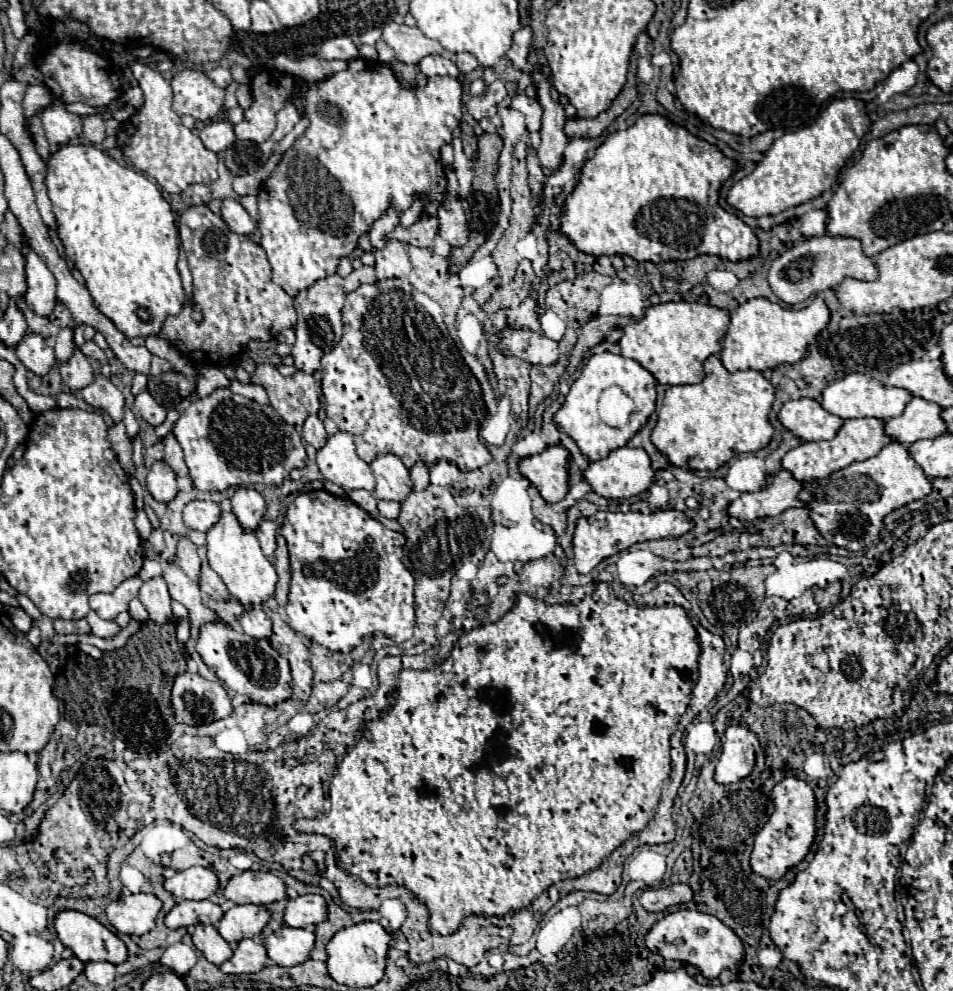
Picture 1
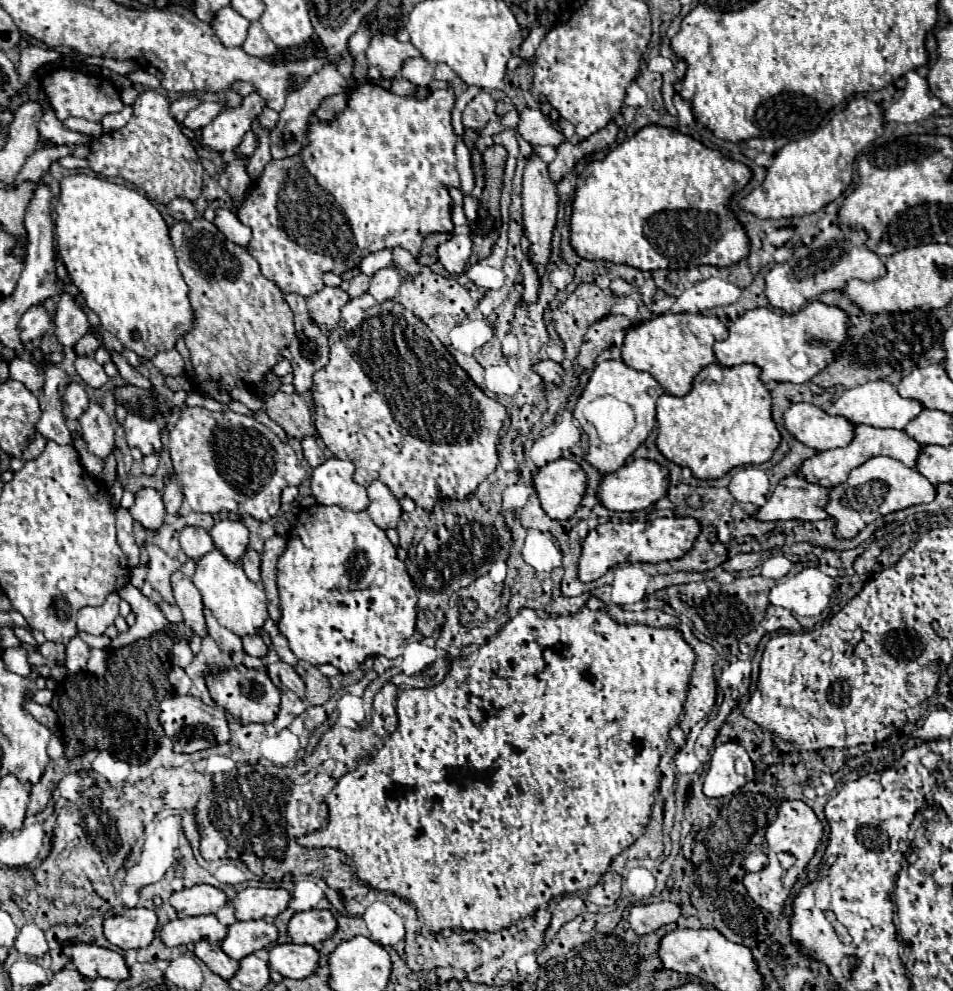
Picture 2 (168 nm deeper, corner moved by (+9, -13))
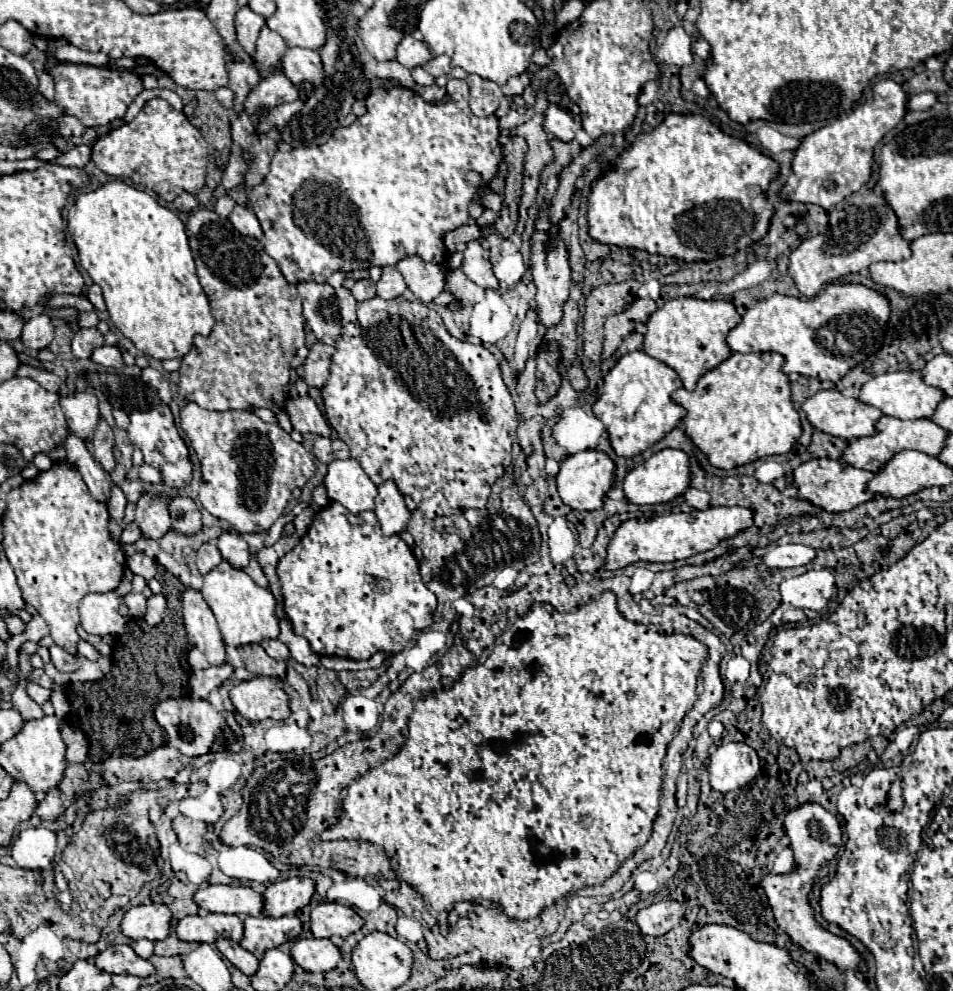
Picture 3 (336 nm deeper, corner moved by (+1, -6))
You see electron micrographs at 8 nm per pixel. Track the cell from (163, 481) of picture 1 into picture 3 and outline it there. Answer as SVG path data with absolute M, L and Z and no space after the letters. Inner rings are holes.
M145 493L135 507L135 523L139 525L143 537L161 539L169 529L169 509L159 495Z

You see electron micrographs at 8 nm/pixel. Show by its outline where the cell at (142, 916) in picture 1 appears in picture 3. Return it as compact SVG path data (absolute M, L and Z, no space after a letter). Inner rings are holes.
M149 903L129 909L123 917L121 931L131 939L159 941L169 935L169 925L171 925L171 911L167 909L167 905Z

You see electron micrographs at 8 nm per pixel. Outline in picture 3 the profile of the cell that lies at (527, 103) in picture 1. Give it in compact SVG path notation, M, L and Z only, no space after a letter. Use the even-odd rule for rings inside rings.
M549 105L543 127L547 133L553 133L561 141L573 141L575 133L581 129L581 117L575 117L571 111L565 111L557 105Z

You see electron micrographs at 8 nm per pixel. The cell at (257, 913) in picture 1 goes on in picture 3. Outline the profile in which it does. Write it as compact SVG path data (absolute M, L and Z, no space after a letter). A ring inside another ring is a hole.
M297 915L285 917L247 917L245 919L245 935L241 947L261 957L267 949L279 947L287 941L293 941L301 935L303 925Z

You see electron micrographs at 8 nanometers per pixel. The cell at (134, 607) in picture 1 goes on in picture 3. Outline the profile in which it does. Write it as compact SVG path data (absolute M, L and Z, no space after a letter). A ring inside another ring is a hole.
M137 593L137 595L129 595L129 597L123 597L123 599L125 599L125 603L127 603L129 611L131 611L131 617L135 617L135 619L141 619L141 617L145 615L147 599L145 599L141 593Z

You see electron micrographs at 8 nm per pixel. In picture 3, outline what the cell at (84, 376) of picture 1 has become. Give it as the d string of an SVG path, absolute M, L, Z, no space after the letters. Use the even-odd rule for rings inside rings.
M75 393L61 399L61 409L67 419L69 431L75 431L81 439L91 441L91 435L99 423L97 399L89 393Z

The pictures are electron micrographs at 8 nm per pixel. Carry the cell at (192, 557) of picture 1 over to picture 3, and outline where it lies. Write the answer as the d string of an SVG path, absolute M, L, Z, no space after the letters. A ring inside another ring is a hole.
M189 587L183 593L183 621L191 645L197 647L211 665L225 665L225 643L221 643L223 639L215 615L205 603L201 591Z

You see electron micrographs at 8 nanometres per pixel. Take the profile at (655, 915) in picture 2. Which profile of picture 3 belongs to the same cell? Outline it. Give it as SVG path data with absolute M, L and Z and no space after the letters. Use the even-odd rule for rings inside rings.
M661 901L653 903L637 913L637 925L643 935L649 937L663 937L671 931L683 917L683 903L679 901Z

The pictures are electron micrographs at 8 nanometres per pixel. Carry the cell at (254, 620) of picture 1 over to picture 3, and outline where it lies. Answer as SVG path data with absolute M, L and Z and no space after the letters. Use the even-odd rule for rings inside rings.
M265 639L265 641L261 643L261 647L267 651L269 657L273 657L273 659L277 659L277 661L291 657L287 645L283 645L279 639Z

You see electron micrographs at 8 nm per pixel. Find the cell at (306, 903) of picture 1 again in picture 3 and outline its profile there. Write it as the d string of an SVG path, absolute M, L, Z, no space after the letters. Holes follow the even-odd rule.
M317 903L311 911L311 931L315 937L347 937L361 927L363 919L341 903Z

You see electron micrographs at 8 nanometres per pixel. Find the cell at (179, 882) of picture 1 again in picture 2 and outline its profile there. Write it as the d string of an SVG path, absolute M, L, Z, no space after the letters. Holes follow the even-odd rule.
M195 884L191 888L183 888L181 892L173 892L169 902L181 916L203 916L215 914L219 906L227 904L227 896L215 886Z

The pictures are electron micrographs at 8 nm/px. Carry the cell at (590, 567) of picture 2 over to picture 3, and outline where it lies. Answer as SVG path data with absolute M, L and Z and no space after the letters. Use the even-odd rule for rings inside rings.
M709 507L705 511L671 513L655 519L629 519L621 523L607 547L607 569L623 569L631 563L673 563L691 555L709 551L721 541L735 537L753 523L753 511L749 507Z

